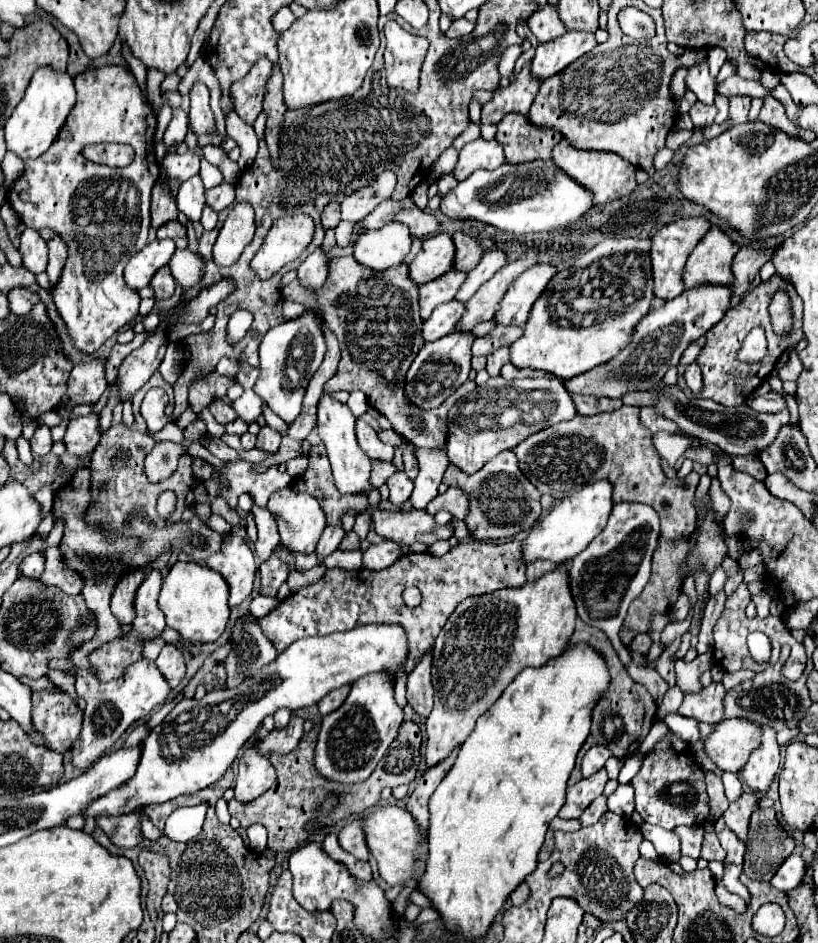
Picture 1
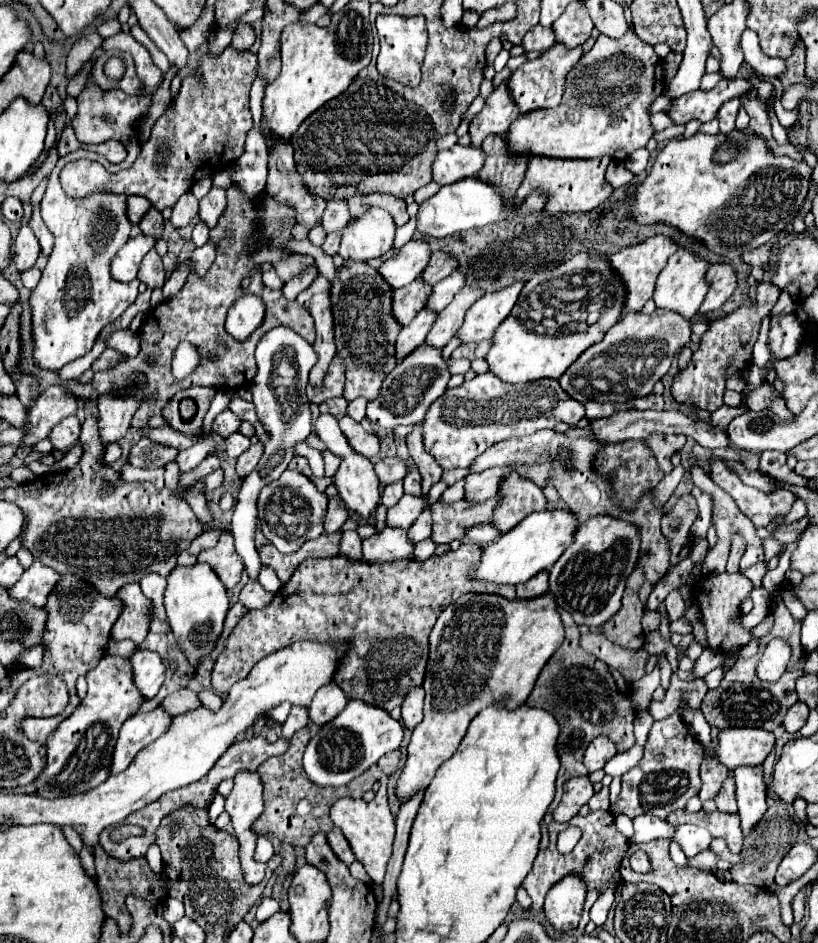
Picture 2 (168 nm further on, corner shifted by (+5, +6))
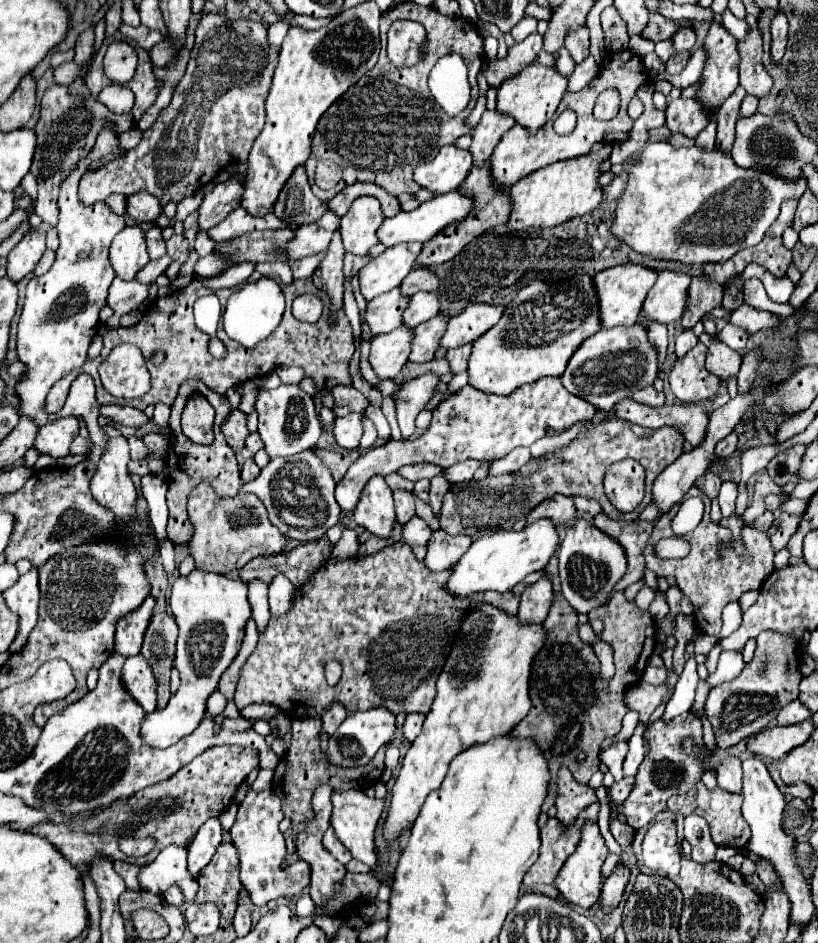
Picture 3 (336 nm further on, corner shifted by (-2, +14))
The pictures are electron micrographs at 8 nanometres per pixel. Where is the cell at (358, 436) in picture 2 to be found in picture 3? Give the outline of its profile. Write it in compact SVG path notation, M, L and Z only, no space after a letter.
M347 414L343 418L335 418L333 436L335 436L335 442L341 448L347 448L347 450L357 448L359 446L359 440L363 436L361 414Z

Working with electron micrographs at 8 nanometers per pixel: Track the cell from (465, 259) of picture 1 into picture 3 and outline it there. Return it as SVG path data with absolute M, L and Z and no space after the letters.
M413 268L413 270L405 276L405 280L403 280L403 284L401 284L399 288L401 288L403 296L411 298L411 296L413 296L415 292L419 292L419 290L431 292L431 290L435 290L437 286L439 286L439 280L437 280L437 276L435 276L433 270L429 270L429 268Z

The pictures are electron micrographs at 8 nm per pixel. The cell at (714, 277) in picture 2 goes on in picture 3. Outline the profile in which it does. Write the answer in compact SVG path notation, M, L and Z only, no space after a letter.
M697 276L691 280L687 288L687 312L681 316L681 328L691 330L701 318L705 318L713 308L721 306L723 286L709 282L705 276Z

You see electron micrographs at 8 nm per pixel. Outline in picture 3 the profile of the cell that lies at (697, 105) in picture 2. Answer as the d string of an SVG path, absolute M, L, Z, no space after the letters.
M677 98L669 104L667 108L667 128L673 134L685 134L687 138L695 138L707 124L709 124L709 114L695 98L683 100Z

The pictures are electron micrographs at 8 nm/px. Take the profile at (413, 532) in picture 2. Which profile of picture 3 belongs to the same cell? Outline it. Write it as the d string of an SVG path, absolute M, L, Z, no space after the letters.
M435 530L431 542L427 544L427 556L425 556L425 566L433 572L447 570L451 564L455 564L463 552L471 546L473 538L466 535L449 536L443 530Z

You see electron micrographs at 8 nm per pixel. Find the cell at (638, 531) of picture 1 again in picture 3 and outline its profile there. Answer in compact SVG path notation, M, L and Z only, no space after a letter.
M577 518L567 528L567 536L561 542L561 550L557 552L557 558L559 558L563 598L581 614L599 608L603 604L603 598L613 590L613 586L621 580L621 576L627 570L623 548L613 538L599 532L599 528L595 528L593 522L583 518Z

